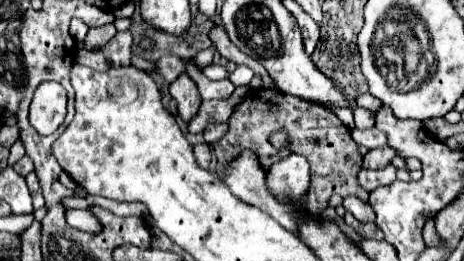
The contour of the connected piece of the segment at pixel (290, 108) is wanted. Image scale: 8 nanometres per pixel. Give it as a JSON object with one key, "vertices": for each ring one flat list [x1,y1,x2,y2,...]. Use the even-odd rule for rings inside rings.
{"vertices":[[250,90,246,100,238,104,228,120,228,132,214,144,214,154,218,158,218,174,222,176,224,166,234,160,244,148,254,150,260,156,260,164,268,170,276,160,288,154,302,154,310,162,310,190,304,200,304,208,310,214,322,214,328,206,332,194,340,196,356,196,360,200,368,200,368,192,360,188,356,182,356,172,362,166,362,156,358,146,354,148,350,128,344,126,328,108,316,102,306,102,290,94,274,92,274,90],[278,130,288,132,288,146,274,148,270,136]]}

